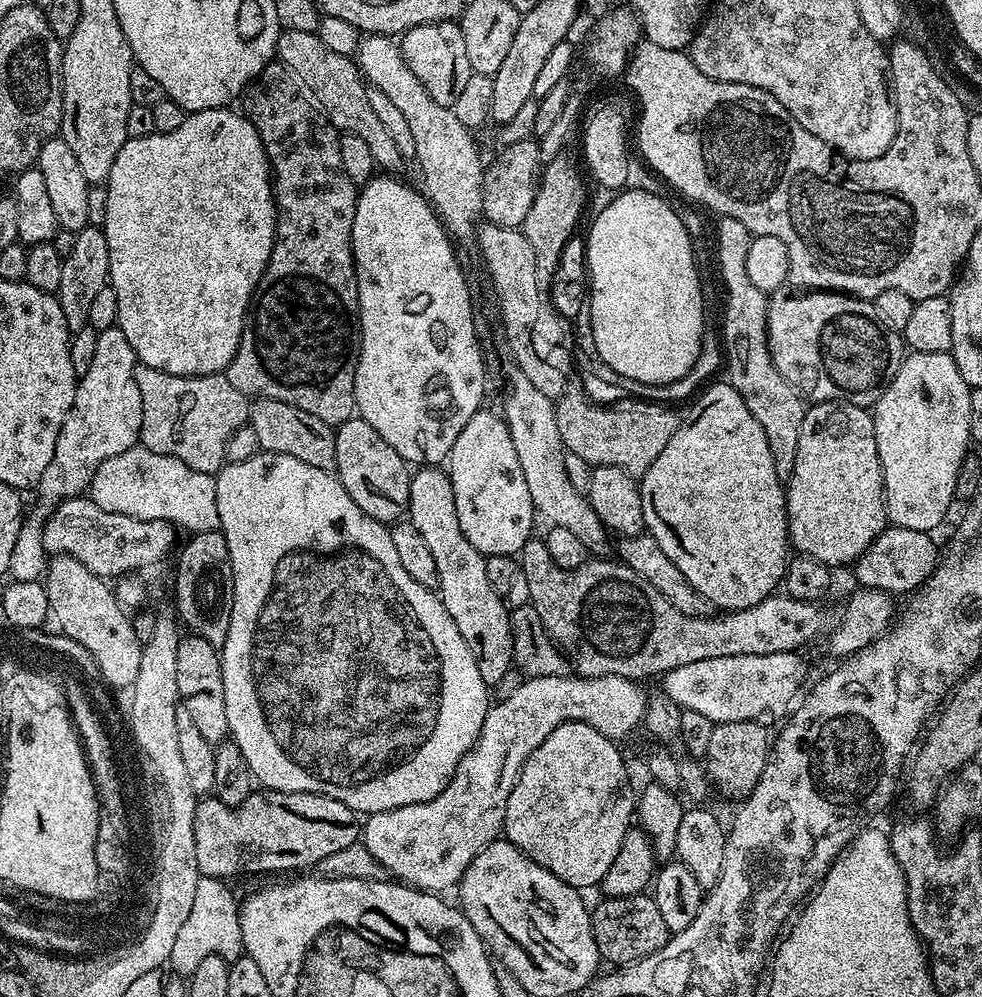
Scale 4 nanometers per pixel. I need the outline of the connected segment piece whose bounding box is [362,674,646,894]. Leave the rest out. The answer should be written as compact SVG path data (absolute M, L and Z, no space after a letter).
M565 674L525 679L514 694L505 700L496 700L489 707L474 746L458 762L446 790L442 790L438 798L430 798L430 802L371 813L362 824L362 843L366 850L370 850L370 854L374 854L385 873L397 881L433 894L443 893L443 888L455 889L466 866L470 866L473 858L501 835L506 798L510 798L510 790L514 790L526 758L530 758L530 754L534 754L534 750L538 750L538 746L546 742L546 737L554 734L554 730L558 730L558 726L566 722L586 722L586 726L594 726L594 730L598 730L598 734L602 734L607 740L620 742L623 736L628 736L636 727L641 727L646 703L644 687L643 683L621 676Z

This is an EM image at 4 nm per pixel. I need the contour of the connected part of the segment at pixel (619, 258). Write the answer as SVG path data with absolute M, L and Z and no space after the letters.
M629 188L621 191L600 213L588 232L588 280L592 283L592 301L587 301L586 307L592 315L594 330L594 346L597 353L610 366L610 370L618 370L620 376L630 378L643 384L669 384L678 382L694 366L700 357L700 341L706 335L704 329L704 292L700 289L700 272L696 269L696 256L692 253L693 237L689 236L686 226L682 226L682 218L678 218L675 207L663 200L663 195L655 192L644 192L641 188Z

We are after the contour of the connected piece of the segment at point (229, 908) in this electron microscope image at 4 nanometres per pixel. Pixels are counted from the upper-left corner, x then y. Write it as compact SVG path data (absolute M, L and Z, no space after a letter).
M201 876L198 890L194 893L194 906L174 941L174 950L170 961L173 973L181 977L191 977L198 966L202 966L205 958L220 956L229 962L245 955L242 932L240 930L240 909L238 900L232 897L223 879L214 876Z

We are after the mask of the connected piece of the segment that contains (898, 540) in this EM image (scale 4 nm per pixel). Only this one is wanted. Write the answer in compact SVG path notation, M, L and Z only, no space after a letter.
M895 526L885 528L882 534L878 534L878 538L874 538L870 547L854 561L857 585L889 594L915 592L926 583L936 568L938 551L936 552L936 544L932 538L929 533L918 530L906 530Z

